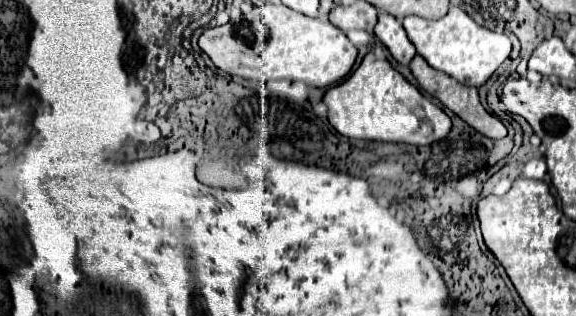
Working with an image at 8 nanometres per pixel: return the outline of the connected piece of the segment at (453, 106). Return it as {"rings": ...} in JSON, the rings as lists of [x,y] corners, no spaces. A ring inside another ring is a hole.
{"rings":[[[416,55],[416,57],[412,59],[410,71],[412,71],[412,75],[416,77],[416,81],[420,83],[420,87],[422,87],[426,93],[430,93],[432,97],[436,97],[444,107],[448,107],[450,111],[454,111],[454,113],[456,113],[462,121],[466,121],[470,127],[478,129],[482,135],[486,135],[486,137],[490,137],[490,139],[502,139],[502,137],[506,137],[508,131],[506,131],[504,123],[502,123],[498,117],[490,115],[490,113],[482,107],[480,97],[478,97],[478,91],[476,91],[474,87],[462,85],[462,83],[458,83],[456,79],[452,79],[450,75],[432,69],[420,55]]]}

